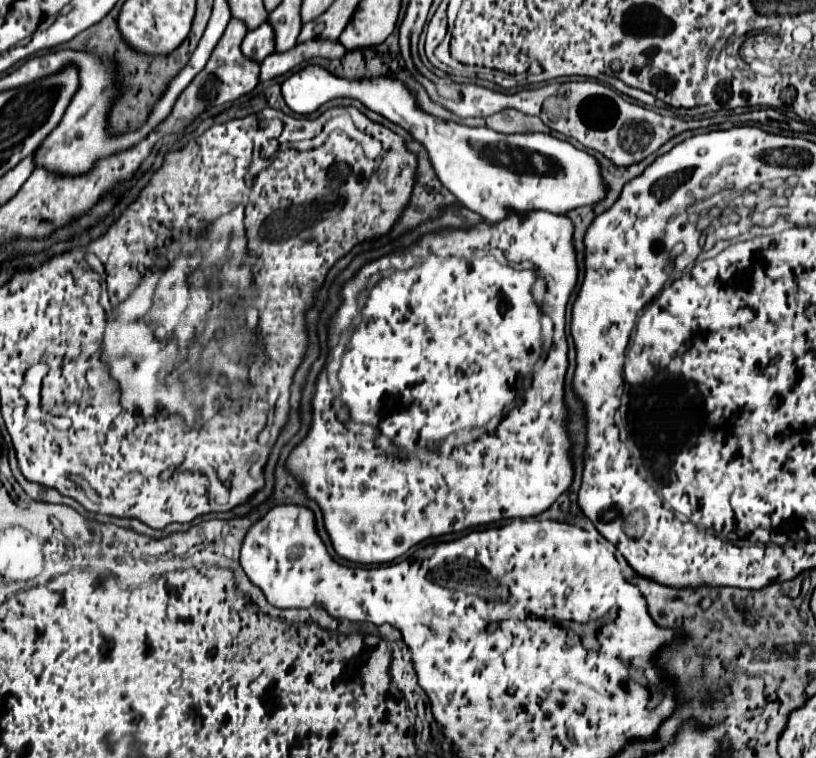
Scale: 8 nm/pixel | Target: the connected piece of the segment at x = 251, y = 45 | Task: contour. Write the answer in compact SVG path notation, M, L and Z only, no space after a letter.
M269 21L245 35L241 51L247 59L253 59L257 63L261 63L265 55L273 53L273 27L269 27Z

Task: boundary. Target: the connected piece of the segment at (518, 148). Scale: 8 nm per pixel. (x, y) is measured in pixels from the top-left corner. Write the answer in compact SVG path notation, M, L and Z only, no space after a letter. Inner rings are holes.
M309 65L283 83L283 99L293 109L293 113L307 115L313 113L319 105L327 103L333 97L351 97L361 101L371 111L387 117L389 121L401 125L407 129L417 141L421 141L431 157L433 169L441 183L471 211L479 213L489 223L499 223L505 219L511 211L519 217L525 217L527 211L549 211L549 213L565 213L575 207L593 205L605 197L605 183L601 181L601 169L595 157L589 153L575 149L571 143L561 141L557 137L545 135L545 133L529 133L529 135L503 135L489 127L467 127L455 121L443 121L439 117L433 117L419 109L413 91L401 83L399 79L341 79L329 71L325 71L319 65Z

